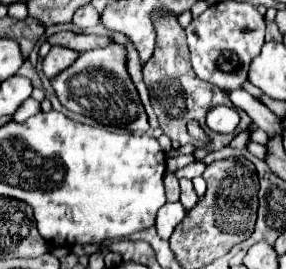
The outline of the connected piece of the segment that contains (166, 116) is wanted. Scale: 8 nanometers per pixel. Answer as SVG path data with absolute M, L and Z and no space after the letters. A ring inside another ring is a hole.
M174 16L168 18L156 18L156 32L158 32L158 40L156 40L156 50L154 56L150 58L150 62L144 66L144 82L146 88L150 92L150 100L152 100L152 108L158 116L158 124L164 130L164 134L170 140L178 140L180 144L194 144L196 148L208 148L208 150L220 150L224 146L228 146L232 142L232 134L228 136L218 136L216 132L208 130L204 124L204 116L208 112L210 106L214 104L226 104L232 106L226 92L218 90L216 86L210 86L210 82L202 82L192 66L190 66L190 50L186 44L186 34L180 28L178 20ZM196 120L200 124L200 128L204 130L204 134L208 136L208 142L200 142L196 138L192 138L188 134L188 122Z

